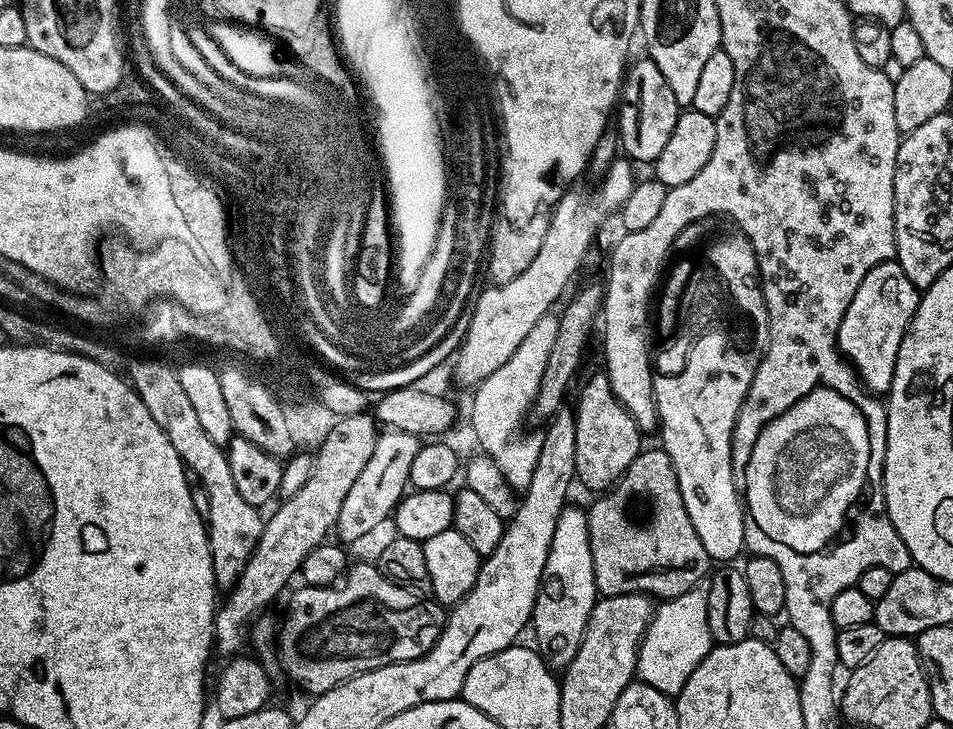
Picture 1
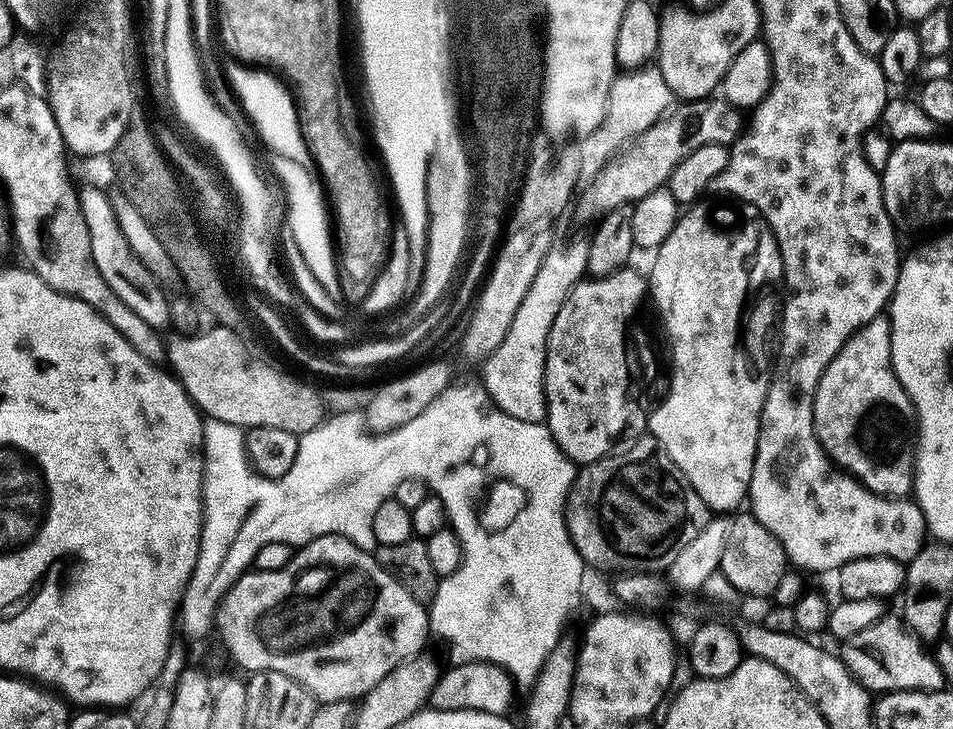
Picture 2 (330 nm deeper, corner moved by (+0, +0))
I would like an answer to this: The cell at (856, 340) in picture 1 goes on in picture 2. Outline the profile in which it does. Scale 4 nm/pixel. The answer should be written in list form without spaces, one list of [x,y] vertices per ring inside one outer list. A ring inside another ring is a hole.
[[[881,314],[853,335],[826,366],[813,398],[813,430],[836,468],[855,477],[877,496],[904,498],[913,491],[918,451],[918,417],[912,399],[892,369],[892,322]]]

